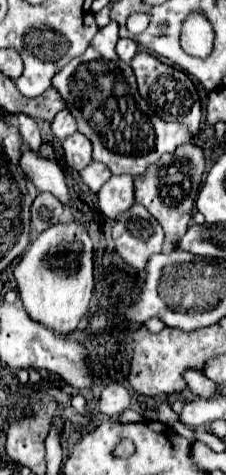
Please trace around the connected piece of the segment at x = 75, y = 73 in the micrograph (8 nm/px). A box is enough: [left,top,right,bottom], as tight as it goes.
[53,23,191,175]

